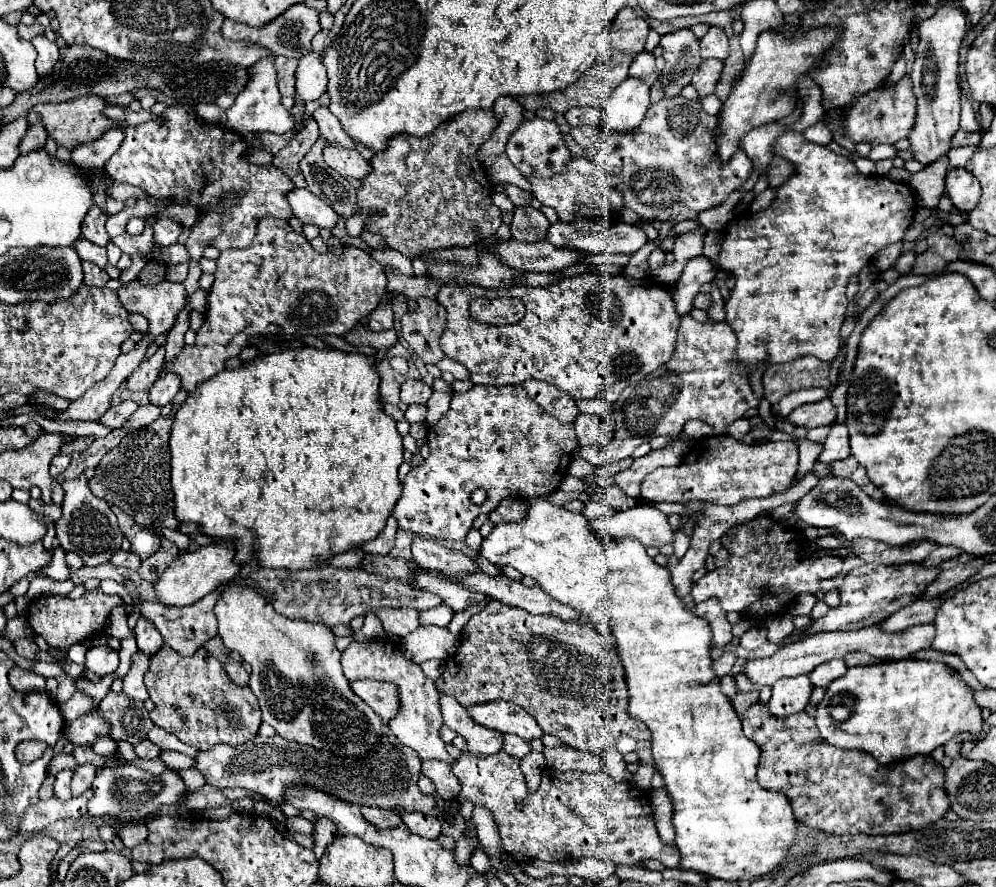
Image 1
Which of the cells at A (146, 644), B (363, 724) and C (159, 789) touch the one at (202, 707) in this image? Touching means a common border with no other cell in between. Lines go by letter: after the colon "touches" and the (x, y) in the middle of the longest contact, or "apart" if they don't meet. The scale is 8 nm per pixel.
A: touches (157, 651)
B: touches (258, 703)
C: apart

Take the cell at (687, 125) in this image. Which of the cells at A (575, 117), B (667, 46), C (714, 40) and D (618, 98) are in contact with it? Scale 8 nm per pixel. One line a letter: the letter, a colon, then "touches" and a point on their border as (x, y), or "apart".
A: touches (585, 125)
B: touches (672, 97)
C: apart
D: touches (626, 132)

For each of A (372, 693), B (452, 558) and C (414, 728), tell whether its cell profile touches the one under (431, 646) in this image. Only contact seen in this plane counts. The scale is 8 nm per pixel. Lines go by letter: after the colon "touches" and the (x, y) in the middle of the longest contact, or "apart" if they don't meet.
A: apart
B: apart
C: touches (405, 656)

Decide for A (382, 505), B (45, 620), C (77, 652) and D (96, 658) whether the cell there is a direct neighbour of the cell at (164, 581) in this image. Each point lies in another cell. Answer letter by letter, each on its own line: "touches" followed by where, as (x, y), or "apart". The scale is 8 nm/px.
A: touches (234, 550)
B: apart
C: apart
D: apart

